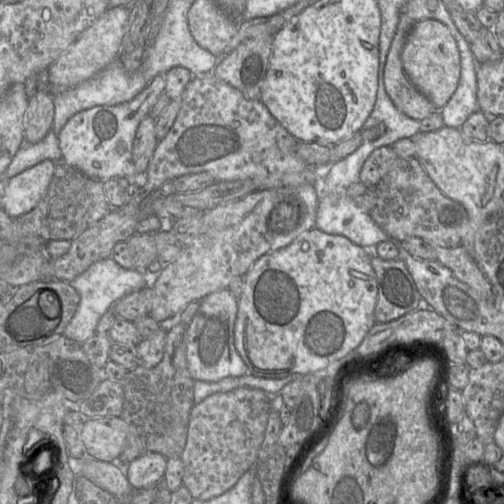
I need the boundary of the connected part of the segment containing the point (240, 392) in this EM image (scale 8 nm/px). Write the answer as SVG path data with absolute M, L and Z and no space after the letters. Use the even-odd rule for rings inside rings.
M241 387L225 393L215 393L206 397L199 404L194 404L189 415L187 441L180 457L183 463L183 477L182 485L184 485L190 492L193 499L209 500L217 497L230 488L232 488L239 478L249 469L254 468L259 447L264 439L264 433L268 422L268 416L271 410L271 396L259 389L249 387Z

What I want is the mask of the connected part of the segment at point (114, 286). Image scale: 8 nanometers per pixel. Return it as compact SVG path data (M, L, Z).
M111 257L93 263L86 271L69 282L80 295L80 303L62 335L78 343L85 342L96 333L100 318L115 302L124 296L144 288L151 282L145 271L125 269Z

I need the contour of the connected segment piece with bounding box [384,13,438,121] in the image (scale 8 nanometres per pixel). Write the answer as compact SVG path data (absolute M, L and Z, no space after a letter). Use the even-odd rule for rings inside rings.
M405 13L399 16L399 22L384 67L384 86L395 107L406 116L421 121L438 109L425 97L406 76L401 51L406 37L415 22Z

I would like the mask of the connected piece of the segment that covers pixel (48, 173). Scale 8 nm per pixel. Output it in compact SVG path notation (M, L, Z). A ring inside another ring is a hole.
M43 160L6 182L3 210L17 218L32 210L44 196L54 174L54 161Z

